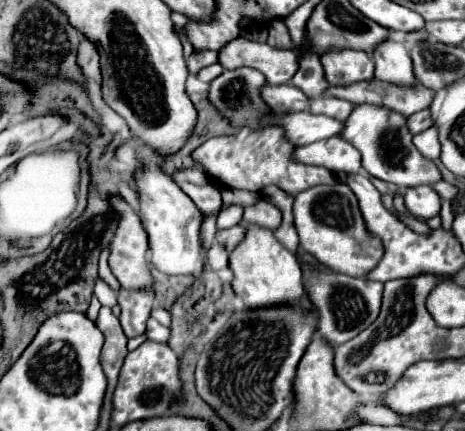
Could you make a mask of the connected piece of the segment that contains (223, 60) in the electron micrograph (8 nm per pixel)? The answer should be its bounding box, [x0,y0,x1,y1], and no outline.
[218,37,302,85]

